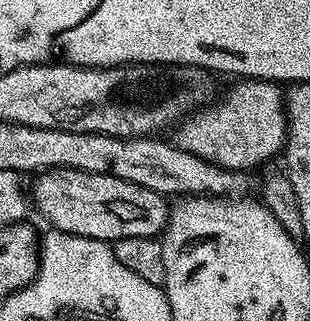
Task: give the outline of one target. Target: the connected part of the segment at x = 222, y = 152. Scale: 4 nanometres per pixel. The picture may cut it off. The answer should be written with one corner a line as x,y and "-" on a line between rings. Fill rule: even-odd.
242,79
235,84
225,98
220,99
219,106
204,107
180,123
174,131
173,142
183,151
239,174
284,151
287,123
285,94
278,83

